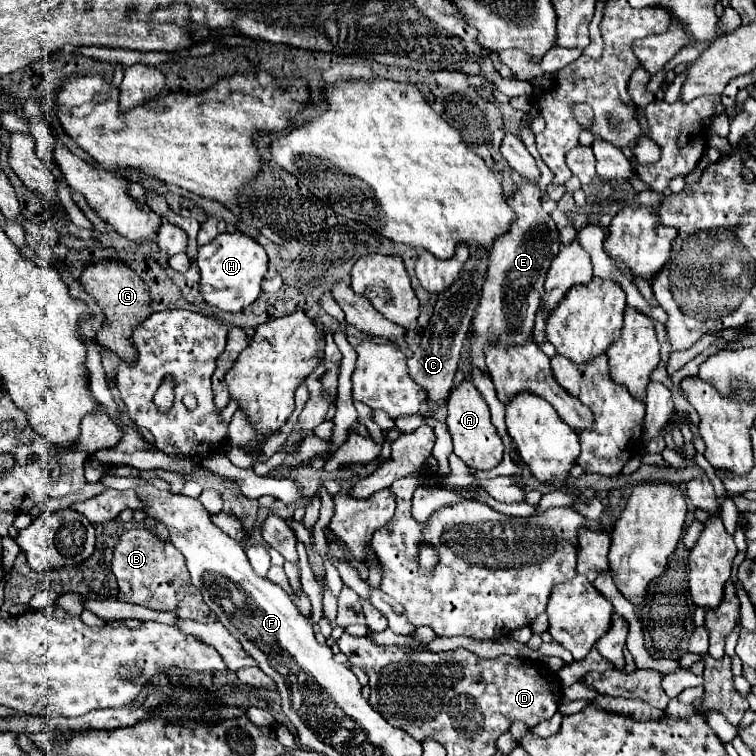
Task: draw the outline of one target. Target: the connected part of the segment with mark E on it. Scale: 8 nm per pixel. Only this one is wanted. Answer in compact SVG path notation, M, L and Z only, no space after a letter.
M522 183L516 193L508 197L508 205L516 211L516 221L510 231L494 241L490 251L490 265L486 269L486 279L480 293L480 303L472 319L470 333L474 337L468 355L470 363L486 373L484 347L490 343L504 343L506 347L524 345L534 329L536 311L542 299L542 285L550 269L552 259L558 255L560 239L556 223L548 213L544 213L540 203L540 189L532 183Z

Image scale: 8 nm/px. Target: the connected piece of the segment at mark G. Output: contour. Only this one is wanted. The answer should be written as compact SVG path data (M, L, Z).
M98 261L86 265L80 283L86 289L86 293L90 293L96 299L96 303L102 307L106 315L104 327L96 333L96 341L102 347L114 351L124 363L134 363L136 347L132 345L130 335L144 319L148 319L148 315L152 315L152 299L148 293L148 285L126 263L120 261Z

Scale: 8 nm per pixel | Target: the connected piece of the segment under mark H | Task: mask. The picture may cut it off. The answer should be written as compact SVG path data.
M234 231L234 233L222 233L218 239L214 239L208 245L202 245L198 249L196 265L200 267L202 279L200 279L200 295L208 305L214 305L222 311L240 311L256 301L260 295L260 281L264 279L268 271L268 257L260 243L256 243L252 237Z

